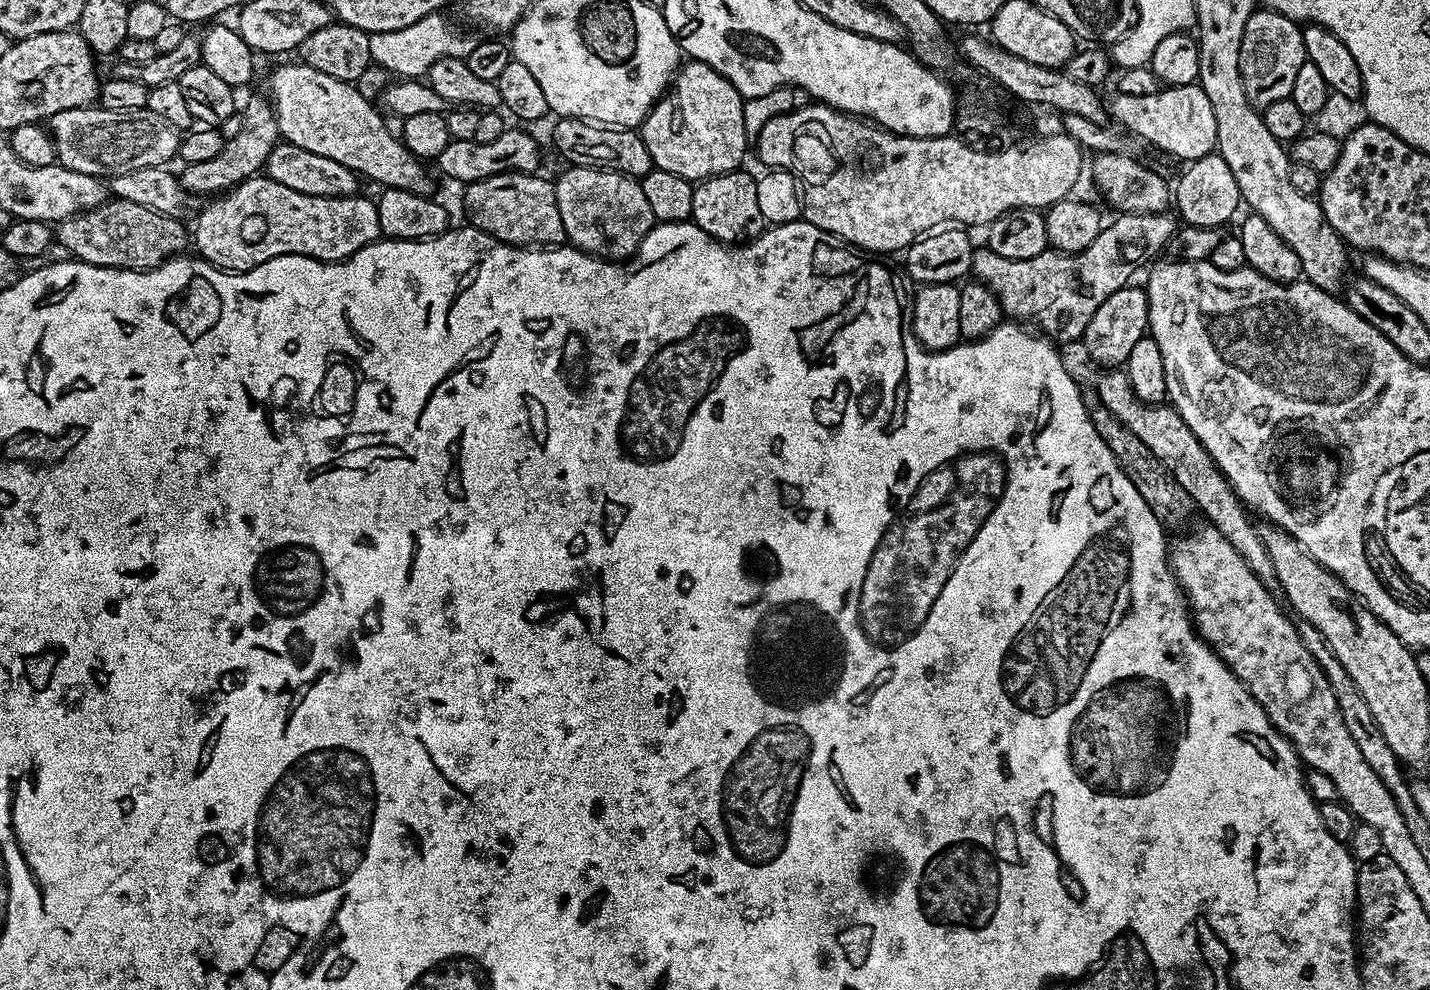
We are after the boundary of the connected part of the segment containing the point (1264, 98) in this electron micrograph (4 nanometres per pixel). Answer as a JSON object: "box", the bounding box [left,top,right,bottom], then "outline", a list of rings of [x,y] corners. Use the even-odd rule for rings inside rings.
{"box":[1238,10,1305,110],"outline":[[[1271,10],[1253,12],[1242,34],[1242,50],[1238,50],[1242,86],[1253,108],[1263,110],[1274,102],[1289,99],[1294,90],[1294,78],[1298,78],[1298,70],[1305,62],[1304,34],[1297,21]]]}

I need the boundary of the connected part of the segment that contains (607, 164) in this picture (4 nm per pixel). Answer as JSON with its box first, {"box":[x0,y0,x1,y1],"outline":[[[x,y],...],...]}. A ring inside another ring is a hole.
{"box":[552,116,653,178],"outline":[[[566,116],[555,121],[552,128],[552,144],[562,159],[577,168],[603,168],[609,172],[620,172],[624,176],[643,178],[653,171],[650,150],[646,150],[646,142],[639,131],[631,128],[613,128],[601,126],[595,122],[575,120]]]}

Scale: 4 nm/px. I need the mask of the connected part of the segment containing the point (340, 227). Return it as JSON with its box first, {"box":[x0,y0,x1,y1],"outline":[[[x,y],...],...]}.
{"box":[194,174,381,272],"outline":[[[257,174],[250,177],[249,180],[243,180],[235,188],[230,188],[223,194],[209,199],[205,204],[208,205],[204,209],[201,207],[194,216],[194,222],[196,222],[196,232],[194,228],[194,248],[196,244],[197,250],[200,251],[197,252],[199,259],[225,272],[249,272],[252,268],[262,266],[262,262],[270,262],[270,258],[278,258],[279,256],[313,256],[315,260],[325,262],[347,260],[348,257],[355,254],[358,250],[362,250],[366,246],[370,246],[381,239],[375,199],[370,198],[370,200],[367,200],[364,194],[357,194],[355,196],[311,196],[310,194],[298,194],[298,190],[290,190],[290,186],[282,186],[278,182],[274,182],[266,174]]]}

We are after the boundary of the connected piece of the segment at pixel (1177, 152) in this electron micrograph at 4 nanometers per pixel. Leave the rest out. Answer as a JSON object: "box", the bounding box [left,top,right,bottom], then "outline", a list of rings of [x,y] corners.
{"box":[1110,83,1218,162],"outline":[[[1199,83],[1187,84],[1186,86],[1174,86],[1173,88],[1164,86],[1159,92],[1154,94],[1116,94],[1110,100],[1110,116],[1113,121],[1117,120],[1121,124],[1119,127],[1125,133],[1133,132],[1136,136],[1141,136],[1148,144],[1153,144],[1156,148],[1161,148],[1168,156],[1177,156],[1183,162],[1191,162],[1210,155],[1216,148],[1216,135],[1218,126],[1214,122],[1214,110],[1210,106],[1210,98],[1206,98],[1206,90],[1202,90]]]}

